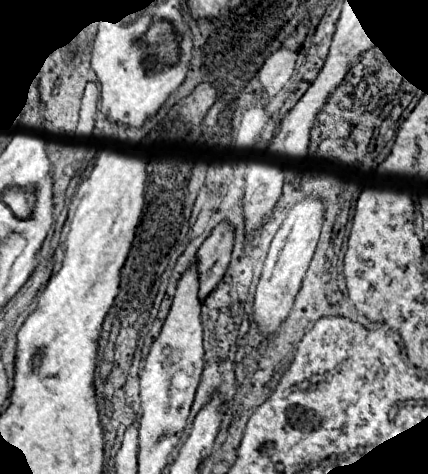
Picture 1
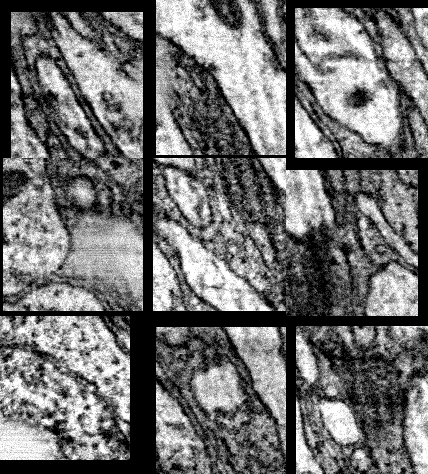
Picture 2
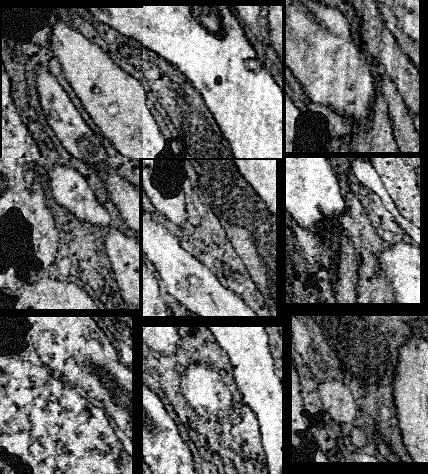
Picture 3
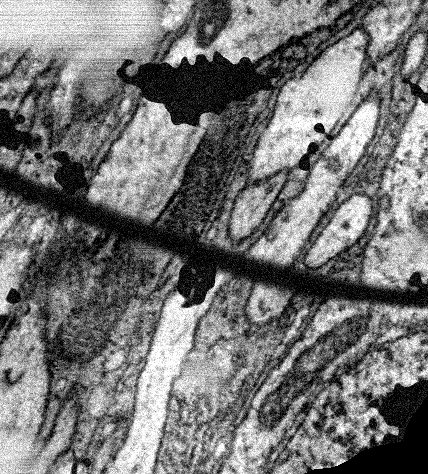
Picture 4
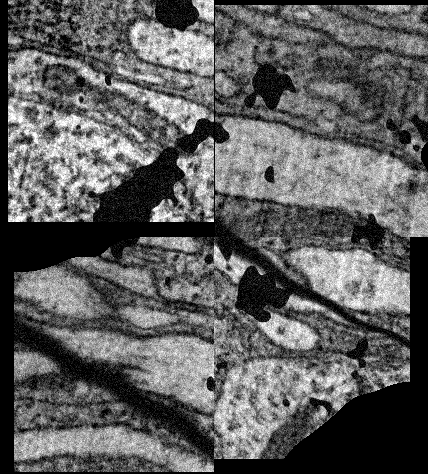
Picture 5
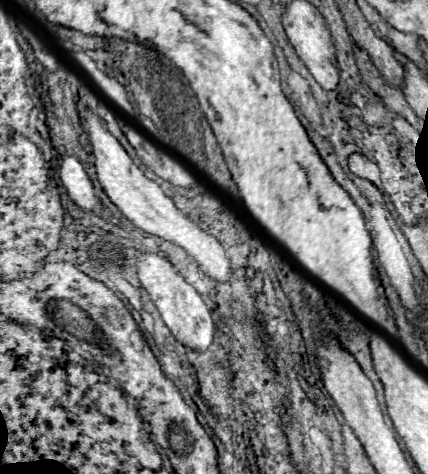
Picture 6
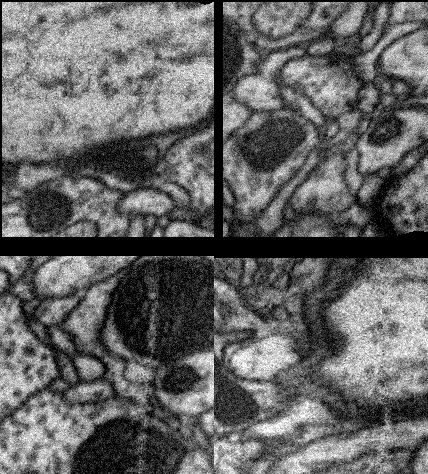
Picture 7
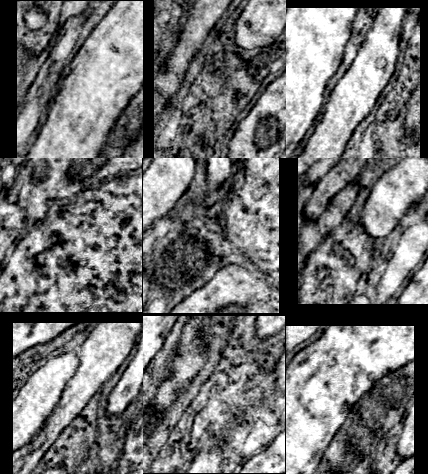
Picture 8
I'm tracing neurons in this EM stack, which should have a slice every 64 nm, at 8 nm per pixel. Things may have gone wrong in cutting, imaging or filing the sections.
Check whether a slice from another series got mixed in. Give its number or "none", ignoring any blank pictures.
7

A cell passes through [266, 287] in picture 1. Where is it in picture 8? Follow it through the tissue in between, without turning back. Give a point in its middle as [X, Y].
[266, 17]

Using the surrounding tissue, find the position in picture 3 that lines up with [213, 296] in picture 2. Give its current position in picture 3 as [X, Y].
[193, 303]

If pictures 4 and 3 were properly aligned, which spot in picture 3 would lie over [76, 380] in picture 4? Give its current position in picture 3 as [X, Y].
[361, 381]

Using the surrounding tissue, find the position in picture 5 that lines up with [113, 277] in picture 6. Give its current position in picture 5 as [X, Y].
[209, 96]

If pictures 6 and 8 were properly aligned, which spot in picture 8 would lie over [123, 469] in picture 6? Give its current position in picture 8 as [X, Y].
[26, 306]

